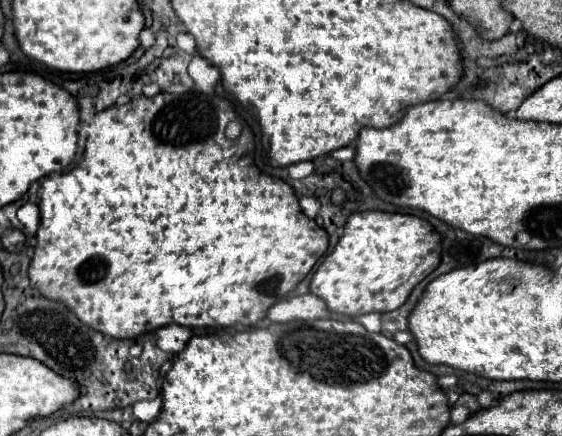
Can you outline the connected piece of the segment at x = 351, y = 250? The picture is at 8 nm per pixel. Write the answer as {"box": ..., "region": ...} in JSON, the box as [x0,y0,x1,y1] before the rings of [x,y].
{"box":[310,210,442,318],"region":[[[378,210],[354,212],[354,214],[350,214],[350,218],[348,218],[346,224],[344,224],[344,234],[340,236],[340,240],[338,240],[334,252],[330,252],[330,254],[324,258],[324,262],[318,266],[318,270],[314,272],[314,276],[312,276],[312,280],[310,280],[310,294],[314,294],[314,296],[318,296],[320,300],[324,300],[324,304],[326,304],[326,308],[328,308],[330,312],[334,312],[334,314],[338,314],[338,316],[346,316],[346,318],[354,318],[354,316],[368,314],[368,312],[390,312],[390,310],[400,308],[400,304],[404,304],[406,298],[410,296],[412,288],[414,288],[420,280],[424,280],[424,278],[440,264],[440,252],[442,252],[442,250],[440,250],[440,236],[434,232],[434,228],[432,228],[426,220],[422,220],[422,218],[414,216],[414,214],[390,214],[390,212],[378,212]]]}

